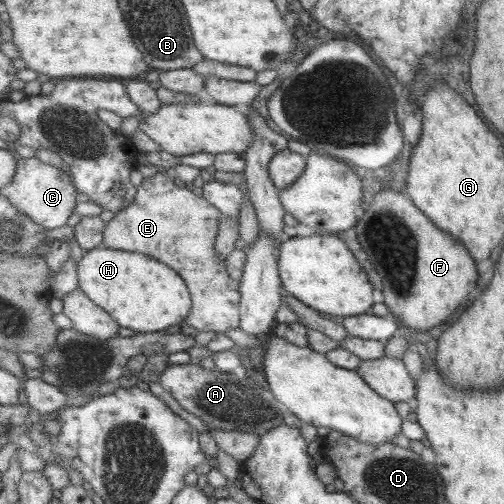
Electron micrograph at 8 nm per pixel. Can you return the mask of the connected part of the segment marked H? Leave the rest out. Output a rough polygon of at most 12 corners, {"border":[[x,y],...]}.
{"border":[[83,253],[80,289],[136,333],[183,324],[186,279],[149,254]]}

